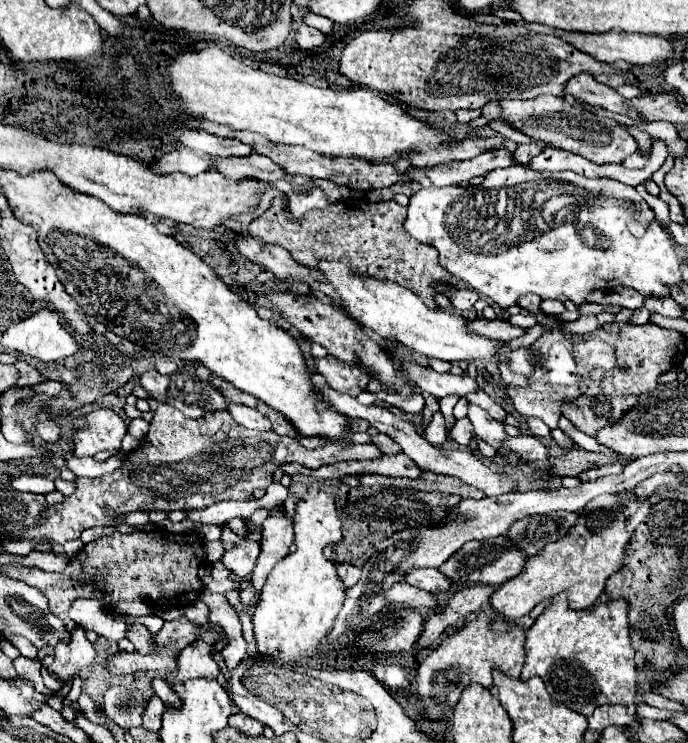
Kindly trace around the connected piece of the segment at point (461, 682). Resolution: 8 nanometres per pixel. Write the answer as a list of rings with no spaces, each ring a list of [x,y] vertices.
[[[483,610],[477,614],[475,620],[471,620],[467,626],[457,630],[455,634],[449,634],[443,638],[439,648],[431,652],[423,664],[417,670],[417,710],[421,712],[421,720],[429,722],[441,722],[445,716],[451,718],[451,712],[455,710],[455,704],[459,702],[459,696],[463,694],[463,688],[471,682],[479,682],[483,686],[493,686],[493,670],[503,672],[505,676],[519,678],[523,668],[523,642],[525,632],[521,628],[507,632],[507,634],[495,634],[491,632],[491,620],[495,612]]]

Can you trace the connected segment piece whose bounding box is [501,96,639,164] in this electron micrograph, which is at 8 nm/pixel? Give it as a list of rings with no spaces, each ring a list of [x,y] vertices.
[[[537,96],[533,100],[501,100],[501,120],[509,122],[523,134],[541,140],[553,148],[579,154],[593,164],[621,164],[629,154],[639,150],[637,140],[611,116],[597,116],[569,106],[557,96]]]

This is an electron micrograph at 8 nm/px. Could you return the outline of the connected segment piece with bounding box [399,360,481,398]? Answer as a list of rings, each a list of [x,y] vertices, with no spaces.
[[[399,360],[403,372],[413,380],[421,390],[431,392],[437,398],[457,394],[457,396],[467,396],[471,392],[479,392],[481,386],[471,378],[471,376],[453,376],[453,374],[439,374],[433,368],[423,368],[415,362]]]

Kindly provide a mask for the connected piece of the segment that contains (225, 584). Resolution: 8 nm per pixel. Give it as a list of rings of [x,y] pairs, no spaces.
[[[224,579],[221,581],[210,581],[205,585],[205,588],[211,592],[217,592],[221,594],[226,594],[228,591],[239,589],[241,585],[239,583],[235,583],[228,579]]]

